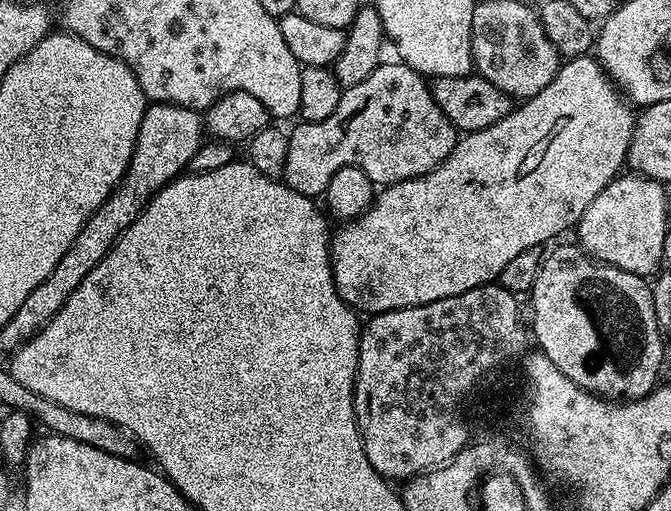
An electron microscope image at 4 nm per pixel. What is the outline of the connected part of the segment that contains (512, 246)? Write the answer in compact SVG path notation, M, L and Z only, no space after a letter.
M595 55L573 56L565 59L556 77L548 83L536 96L527 97L521 106L513 107L506 118L486 126L486 130L478 130L461 135L456 141L454 150L433 172L425 176L415 176L397 184L381 187L373 195L368 209L354 220L343 221L340 229L330 236L330 255L332 258L332 277L336 292L348 307L364 314L402 310L406 306L426 306L426 302L438 302L442 298L450 298L454 294L466 294L466 290L474 290L483 284L499 281L502 269L522 250L540 248L547 240L563 234L567 228L575 229L579 225L582 214L586 214L586 206L602 194L602 190L617 176L621 175L628 158L628 147L632 141L632 131L636 129L636 116L631 103L622 95L612 79L604 72L604 68Z

